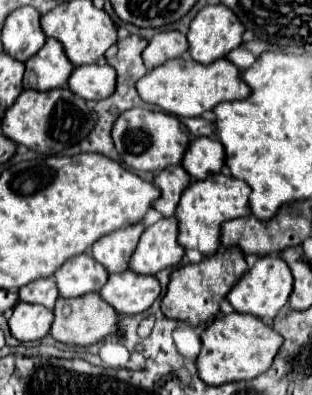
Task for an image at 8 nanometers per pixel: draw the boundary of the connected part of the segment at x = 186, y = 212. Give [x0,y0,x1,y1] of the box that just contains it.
[175,174,251,256]

